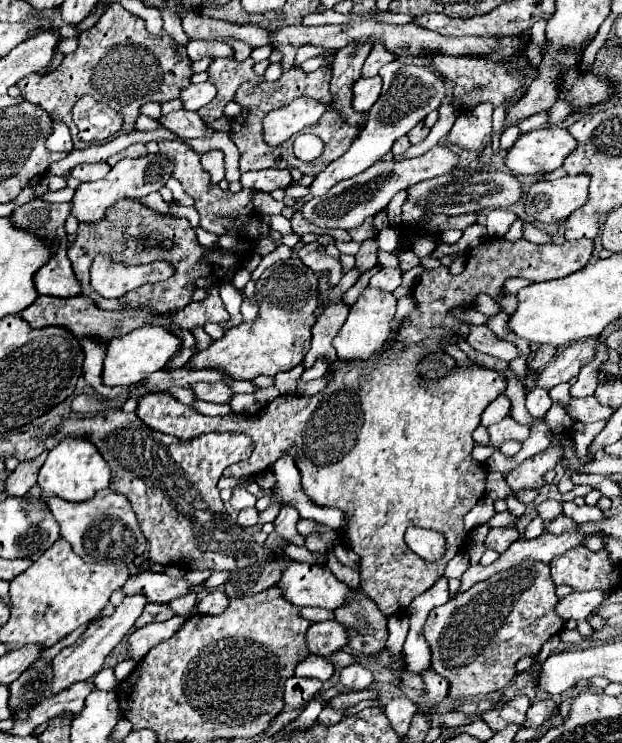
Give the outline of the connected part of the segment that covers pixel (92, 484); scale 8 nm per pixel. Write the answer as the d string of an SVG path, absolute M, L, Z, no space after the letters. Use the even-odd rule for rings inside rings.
M62 440L62 444L54 446L48 452L44 466L38 472L38 486L48 496L58 496L68 502L86 502L94 498L98 490L108 488L110 484L110 468L94 444L88 440Z

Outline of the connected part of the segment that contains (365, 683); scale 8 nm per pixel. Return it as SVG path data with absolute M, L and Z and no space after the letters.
M352 664L350 670L342 670L342 678L348 676L348 688L364 690L372 684L372 672L362 664Z

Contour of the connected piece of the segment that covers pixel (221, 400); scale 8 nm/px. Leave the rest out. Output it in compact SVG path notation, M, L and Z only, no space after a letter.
M198 382L192 386L196 396L204 402L212 404L228 404L230 398L234 396L234 390L226 382Z

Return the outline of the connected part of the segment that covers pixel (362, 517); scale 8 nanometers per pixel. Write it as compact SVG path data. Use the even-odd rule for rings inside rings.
M492 238L484 240L480 246L468 252L466 270L458 276L452 276L446 266L438 266L432 270L424 270L418 278L418 284L412 292L416 300L416 310L410 312L404 320L400 320L388 338L392 342L392 350L384 356L370 360L336 360L332 370L328 370L328 384L324 390L314 396L296 396L286 394L268 402L262 412L252 416L230 414L230 416L204 416L196 412L192 406L178 402L168 392L146 394L138 400L136 414L150 428L178 436L180 440L192 440L194 436L206 432L242 432L254 440L254 452L248 460L232 464L226 468L224 476L247 478L254 474L262 474L272 466L282 452L294 456L296 466L302 476L302 490L318 504L332 506L346 512L346 526L342 528L344 542L360 556L360 588L362 592L376 602L384 616L402 614L410 606L410 602L424 594L428 588L442 578L448 560L452 560L466 544L468 530L464 528L464 514L468 514L476 502L484 496L486 484L486 466L472 458L472 432L480 424L480 416L484 408L498 398L506 390L506 378L490 368L480 368L480 364L468 360L466 364L456 364L456 370L448 376L432 382L422 382L416 372L416 364L434 352L444 352L448 346L458 346L458 340L468 336L470 324L456 318L452 312L456 308L474 308L478 294L488 294L492 300L500 302L504 282L508 278L526 278L530 282L546 282L558 280L566 274L578 272L584 268L592 256L594 244L590 240L568 240L562 246L556 244L532 244L528 240L502 240ZM408 526L432 528L446 536L448 550L444 558L436 562L424 562L418 558L404 542L404 530Z

